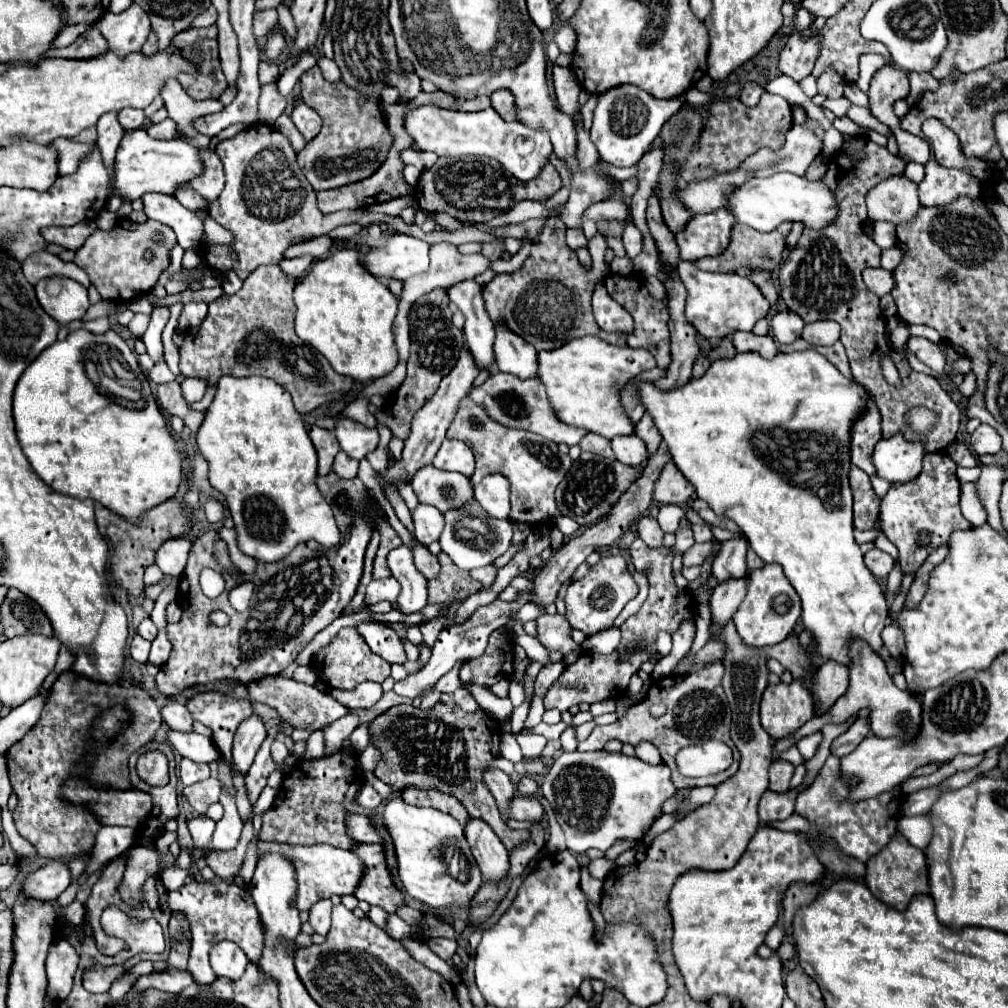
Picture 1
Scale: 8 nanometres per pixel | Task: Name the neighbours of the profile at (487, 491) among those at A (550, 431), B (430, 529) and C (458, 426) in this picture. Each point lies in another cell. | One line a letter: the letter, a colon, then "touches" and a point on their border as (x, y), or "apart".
A: apart
B: apart
C: touches (508, 483)

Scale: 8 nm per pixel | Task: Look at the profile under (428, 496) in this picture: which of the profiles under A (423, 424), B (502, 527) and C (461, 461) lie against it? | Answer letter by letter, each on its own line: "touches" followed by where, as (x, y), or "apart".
A: touches (418, 469)
B: touches (459, 508)
C: touches (450, 470)

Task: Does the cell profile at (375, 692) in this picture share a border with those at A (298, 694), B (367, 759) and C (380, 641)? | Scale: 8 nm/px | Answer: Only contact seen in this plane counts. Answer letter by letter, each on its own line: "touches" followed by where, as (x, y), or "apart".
A: touches (337, 700)
B: apart
C: apart

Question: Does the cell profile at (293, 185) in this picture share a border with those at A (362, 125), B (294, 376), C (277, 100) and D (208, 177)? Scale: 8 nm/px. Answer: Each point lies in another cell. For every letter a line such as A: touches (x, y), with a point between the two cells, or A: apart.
A: touches (303, 174)
B: touches (258, 266)
C: touches (266, 123)
D: touches (224, 177)

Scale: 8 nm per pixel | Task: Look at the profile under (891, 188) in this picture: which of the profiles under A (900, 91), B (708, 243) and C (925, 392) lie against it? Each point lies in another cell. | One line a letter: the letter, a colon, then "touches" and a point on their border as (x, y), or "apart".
A: apart
B: apart
C: touches (873, 187)

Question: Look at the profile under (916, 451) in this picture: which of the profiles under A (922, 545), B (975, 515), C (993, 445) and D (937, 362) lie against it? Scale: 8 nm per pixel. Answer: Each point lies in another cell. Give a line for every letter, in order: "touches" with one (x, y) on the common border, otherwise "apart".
A: touches (916, 476)
B: apart
C: apart
D: apart

